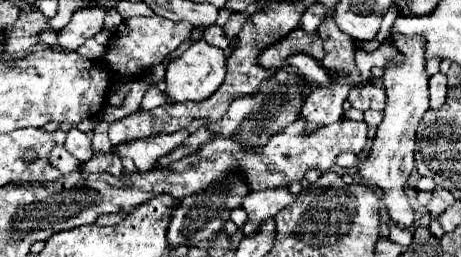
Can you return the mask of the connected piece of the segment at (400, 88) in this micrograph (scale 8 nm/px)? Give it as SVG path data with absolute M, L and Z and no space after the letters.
M396 35L396 47L404 51L404 65L388 65L384 69L384 87L386 87L386 107L384 107L384 121L380 123L372 151L364 163L358 165L358 173L374 187L384 191L384 207L390 213L390 219L408 229L414 225L414 211L404 195L406 179L414 169L414 143L416 143L416 127L422 115L428 111L428 77L424 71L424 39L418 37L402 37Z

